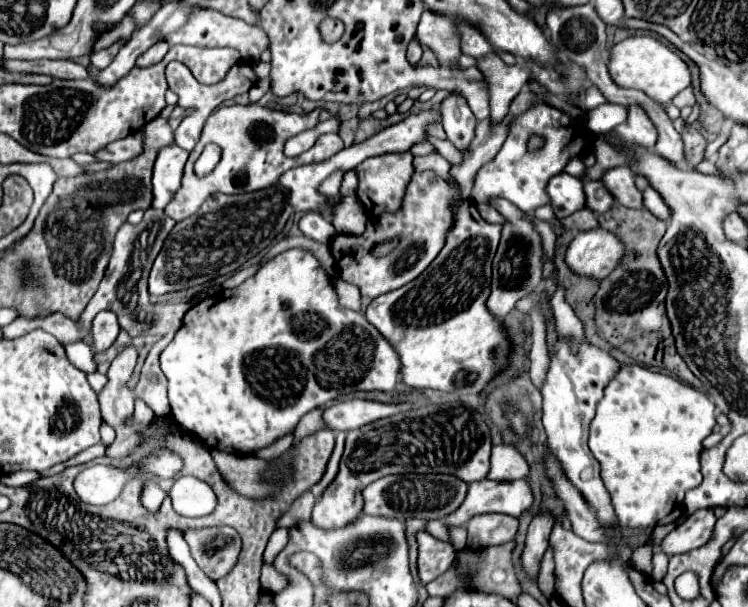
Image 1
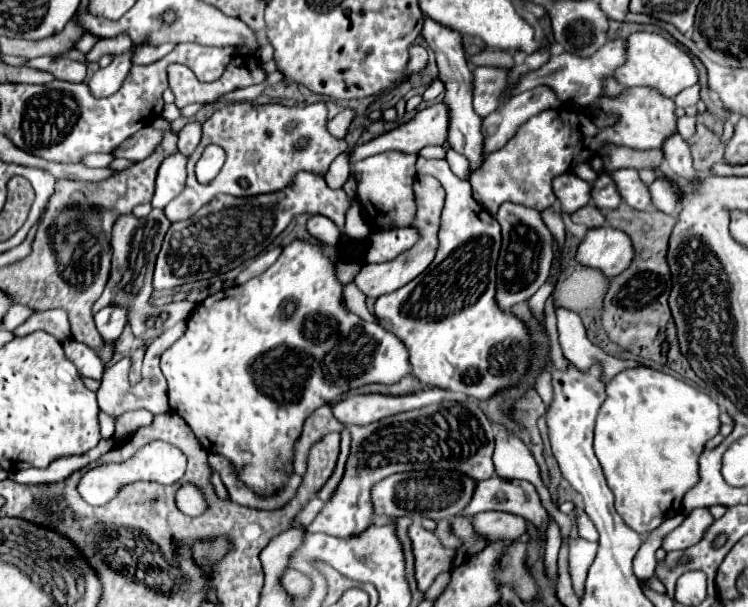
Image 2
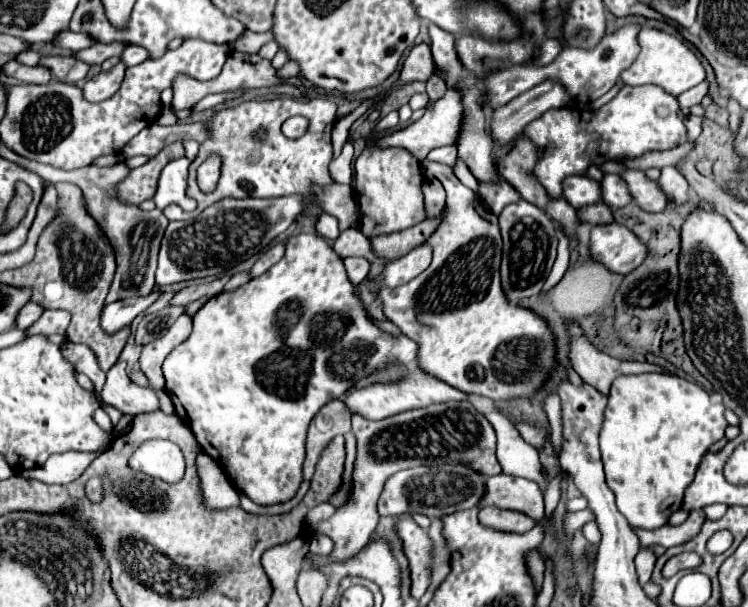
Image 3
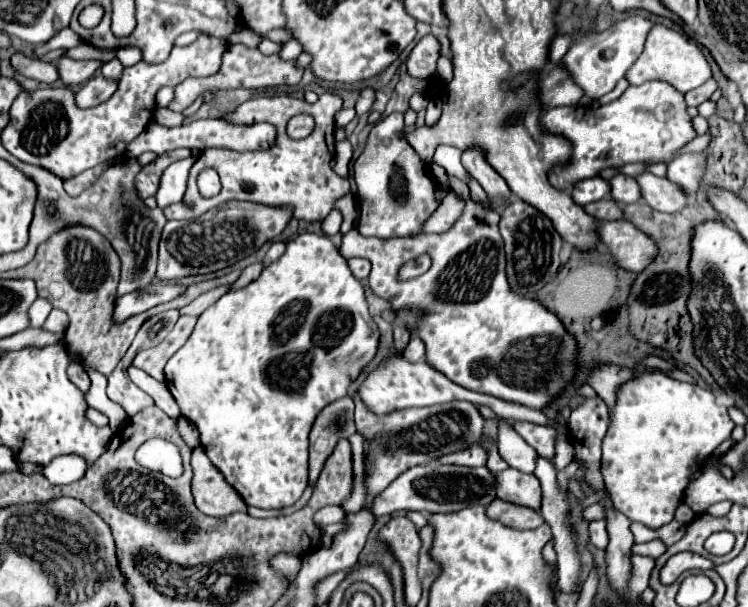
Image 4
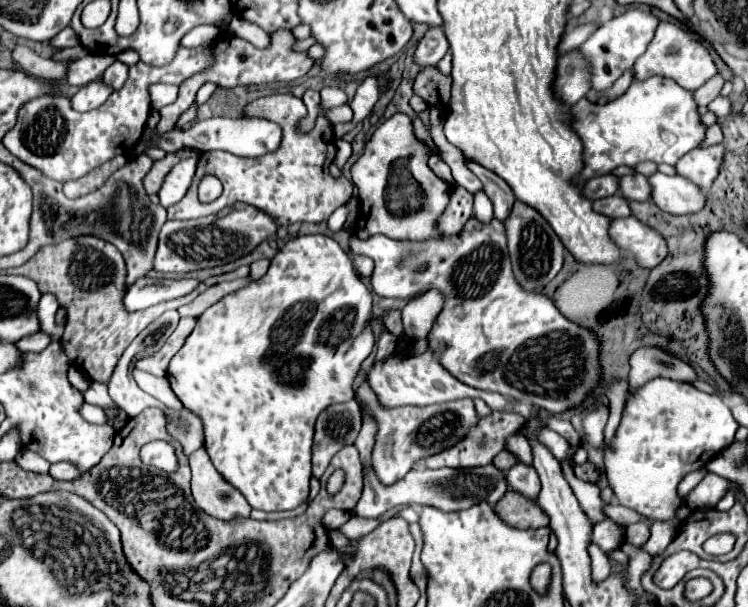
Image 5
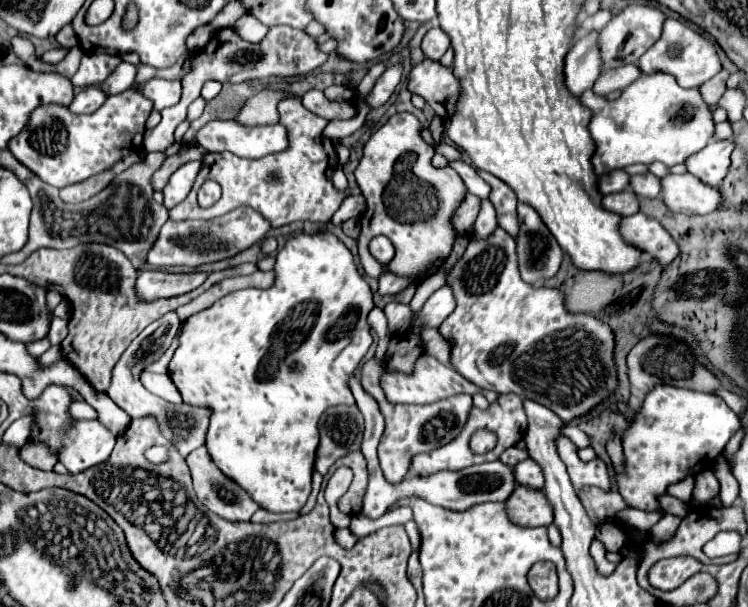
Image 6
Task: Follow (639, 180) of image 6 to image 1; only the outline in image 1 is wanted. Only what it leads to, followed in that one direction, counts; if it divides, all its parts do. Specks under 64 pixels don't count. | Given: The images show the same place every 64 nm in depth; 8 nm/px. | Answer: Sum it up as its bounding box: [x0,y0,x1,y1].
[584,180,614,214]

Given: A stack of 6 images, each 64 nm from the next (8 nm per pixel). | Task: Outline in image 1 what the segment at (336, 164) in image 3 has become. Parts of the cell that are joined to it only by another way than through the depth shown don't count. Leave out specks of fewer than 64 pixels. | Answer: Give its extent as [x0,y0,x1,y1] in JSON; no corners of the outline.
[322,170,344,196]

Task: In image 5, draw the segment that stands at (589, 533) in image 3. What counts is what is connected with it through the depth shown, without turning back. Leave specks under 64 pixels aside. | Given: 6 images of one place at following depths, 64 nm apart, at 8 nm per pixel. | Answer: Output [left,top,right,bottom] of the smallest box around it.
[592,520,620,552]

